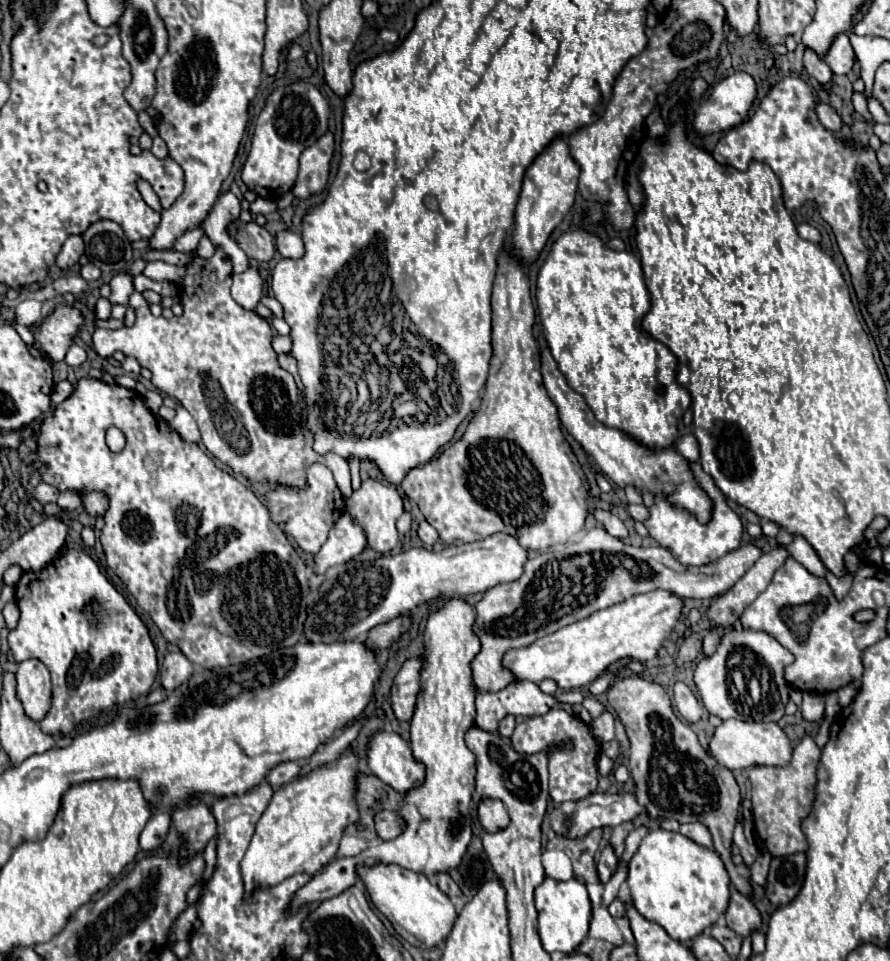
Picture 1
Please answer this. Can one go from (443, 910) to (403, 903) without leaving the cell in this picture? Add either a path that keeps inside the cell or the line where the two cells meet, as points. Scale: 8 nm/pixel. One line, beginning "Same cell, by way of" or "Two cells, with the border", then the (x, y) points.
Same cell, by way of (423, 909)

